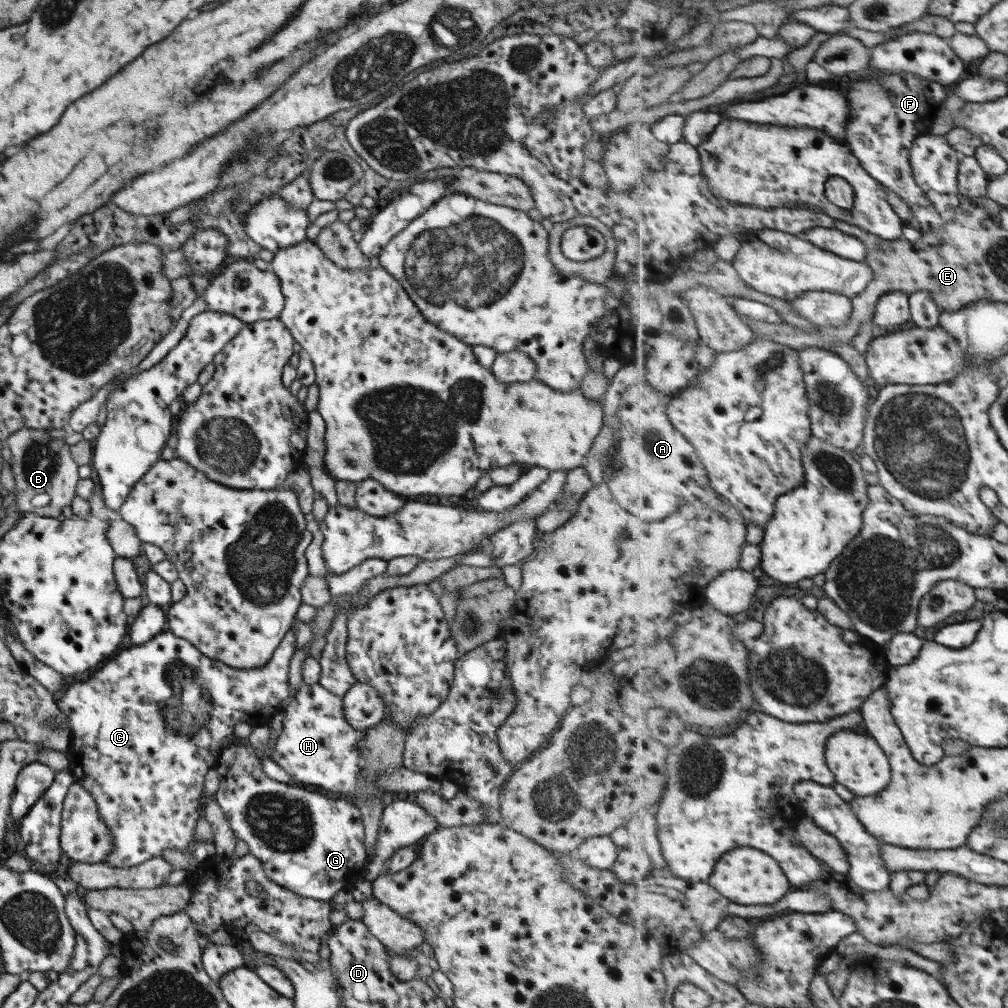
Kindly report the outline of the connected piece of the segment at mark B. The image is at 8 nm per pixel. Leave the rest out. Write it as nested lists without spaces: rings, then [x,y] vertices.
[[[19,429],[5,440],[10,449],[11,472],[15,481],[16,512],[33,513],[42,517],[61,518],[61,508],[70,506],[75,496],[77,464],[69,455],[69,445],[62,438],[52,438],[46,429]]]

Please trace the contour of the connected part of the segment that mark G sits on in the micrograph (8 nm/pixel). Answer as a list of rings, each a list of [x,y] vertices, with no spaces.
[[[233,743],[222,750],[216,762],[214,769],[218,775],[218,787],[214,798],[235,838],[243,840],[248,853],[259,860],[265,876],[271,882],[292,893],[329,902],[336,892],[349,891],[353,884],[363,878],[369,861],[358,807],[350,799],[330,799],[316,791],[271,780],[263,774],[261,761],[253,753],[247,752],[244,746]]]

